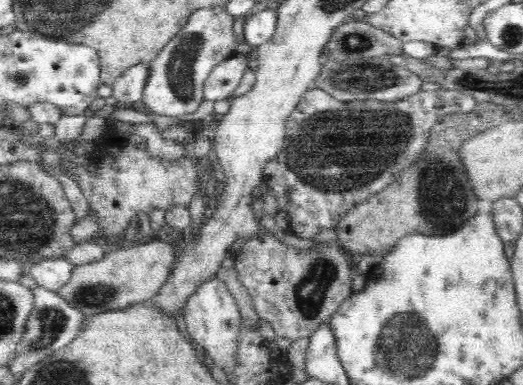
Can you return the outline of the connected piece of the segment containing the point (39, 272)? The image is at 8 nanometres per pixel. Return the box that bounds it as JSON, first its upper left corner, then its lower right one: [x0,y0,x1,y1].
[26,256,74,291]

